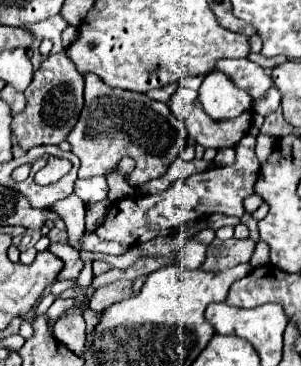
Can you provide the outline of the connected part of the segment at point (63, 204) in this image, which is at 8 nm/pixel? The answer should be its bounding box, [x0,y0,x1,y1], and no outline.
[49,195,85,249]

